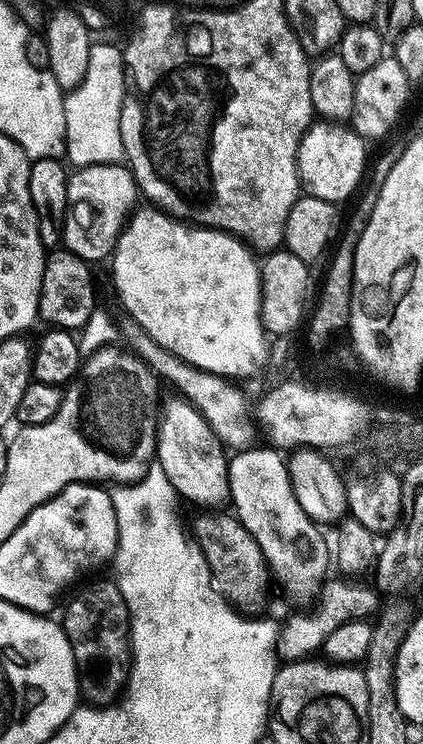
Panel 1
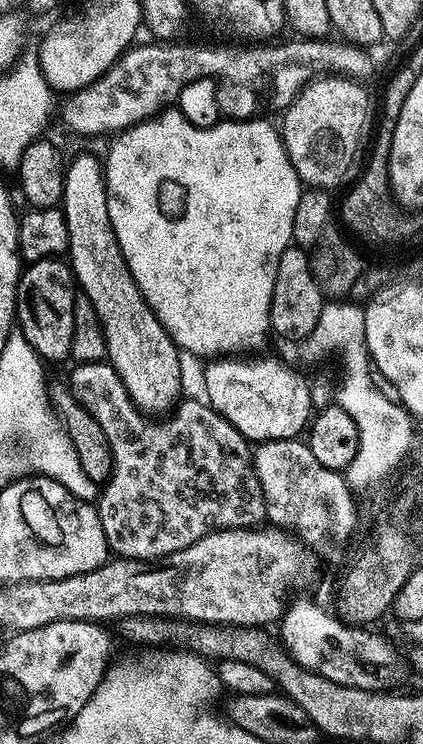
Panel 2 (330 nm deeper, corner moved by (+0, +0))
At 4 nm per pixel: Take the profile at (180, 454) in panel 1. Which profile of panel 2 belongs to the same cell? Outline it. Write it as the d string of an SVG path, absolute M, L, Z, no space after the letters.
M76 156L67 161L64 170L64 198L62 211L66 218L68 231L67 259L72 265L72 273L76 276L79 291L90 298L94 310L98 314L100 324L104 328L104 341L108 346L106 353L113 370L122 378L126 390L133 402L150 414L162 414L181 399L180 387L184 380L180 377L181 349L170 338L170 334L158 322L154 310L142 298L138 286L134 282L134 274L126 266L126 258L118 246L118 238L114 234L114 226L110 226L110 210L106 210L106 186L104 185L104 166L101 157Z

